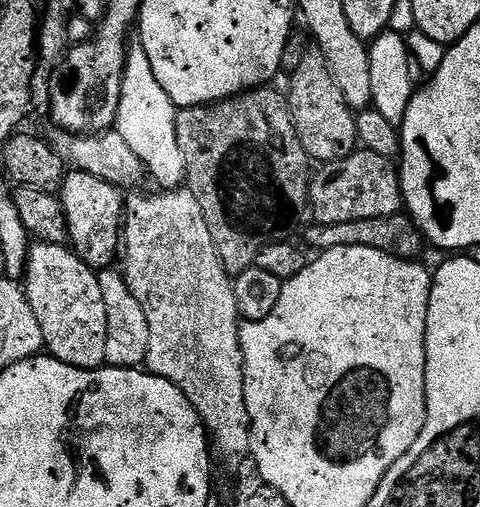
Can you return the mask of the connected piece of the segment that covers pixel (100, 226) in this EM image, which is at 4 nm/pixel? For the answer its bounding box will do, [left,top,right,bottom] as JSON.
[57,170,125,269]

